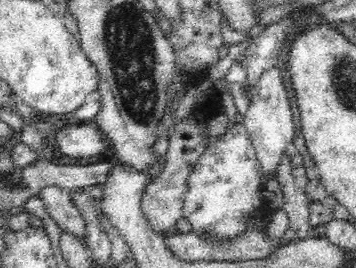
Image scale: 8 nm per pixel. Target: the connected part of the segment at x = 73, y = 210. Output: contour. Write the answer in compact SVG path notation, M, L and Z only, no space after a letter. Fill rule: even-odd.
M48 186L37 195L52 219L67 233L72 233L80 240L85 239L85 216L73 204L71 191L63 187Z

